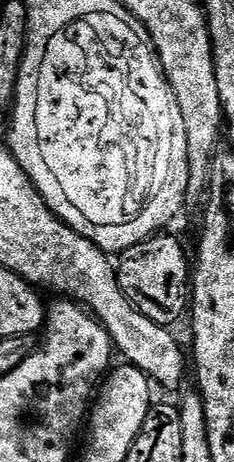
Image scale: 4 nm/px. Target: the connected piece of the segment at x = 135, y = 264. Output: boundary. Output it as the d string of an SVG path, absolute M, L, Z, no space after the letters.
M168 232L157 233L128 250L121 250L115 268L118 284L130 304L158 325L171 327L183 314L185 317L190 306L190 254L174 235L164 233Z

